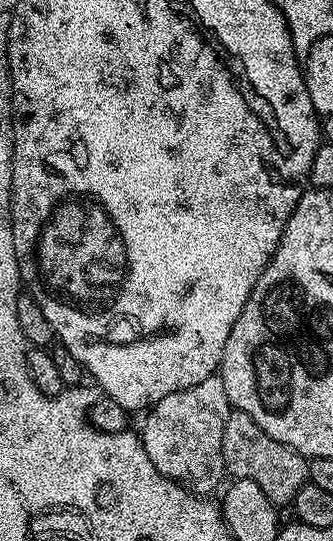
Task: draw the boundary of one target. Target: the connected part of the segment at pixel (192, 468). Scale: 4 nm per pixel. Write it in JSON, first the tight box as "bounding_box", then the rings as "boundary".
{"bounding_box":[141,375,232,495],"boundary":[[[216,375],[209,379],[201,379],[193,387],[185,391],[173,391],[173,395],[165,395],[156,405],[152,405],[146,414],[147,422],[141,428],[145,455],[149,455],[153,467],[176,484],[188,489],[196,495],[211,495],[215,488],[220,488],[219,480],[225,477],[223,452],[221,451],[221,435],[225,433],[225,419],[232,413],[231,404],[225,395],[225,383]]]}

